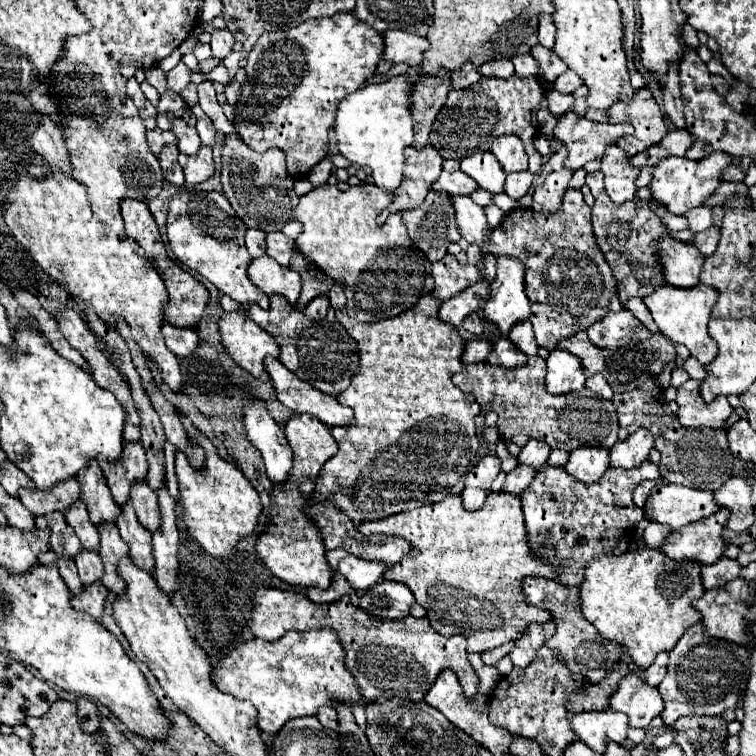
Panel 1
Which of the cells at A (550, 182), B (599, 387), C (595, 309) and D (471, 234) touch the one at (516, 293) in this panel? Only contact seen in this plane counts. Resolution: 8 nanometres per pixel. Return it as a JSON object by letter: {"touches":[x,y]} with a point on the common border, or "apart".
{"A":"apart","B":"apart","C":{"touches":[523,279]},"D":"apart"}

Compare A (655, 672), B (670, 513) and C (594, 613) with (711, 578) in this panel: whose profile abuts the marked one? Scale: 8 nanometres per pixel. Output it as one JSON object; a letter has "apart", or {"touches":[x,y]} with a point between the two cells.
{"A":"apart","B":"apart","C":{"touches":[700,579]}}

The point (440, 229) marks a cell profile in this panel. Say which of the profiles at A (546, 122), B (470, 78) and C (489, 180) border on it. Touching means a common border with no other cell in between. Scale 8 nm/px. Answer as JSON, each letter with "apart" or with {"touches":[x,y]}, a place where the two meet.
{"A":"apart","B":"apart","C":"apart"}

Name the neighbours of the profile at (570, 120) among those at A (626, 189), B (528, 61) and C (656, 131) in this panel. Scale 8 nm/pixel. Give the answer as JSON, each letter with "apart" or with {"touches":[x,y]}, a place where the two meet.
{"A":{"touches":[606,150]},"B":"apart","C":{"touches":[622,122]}}

